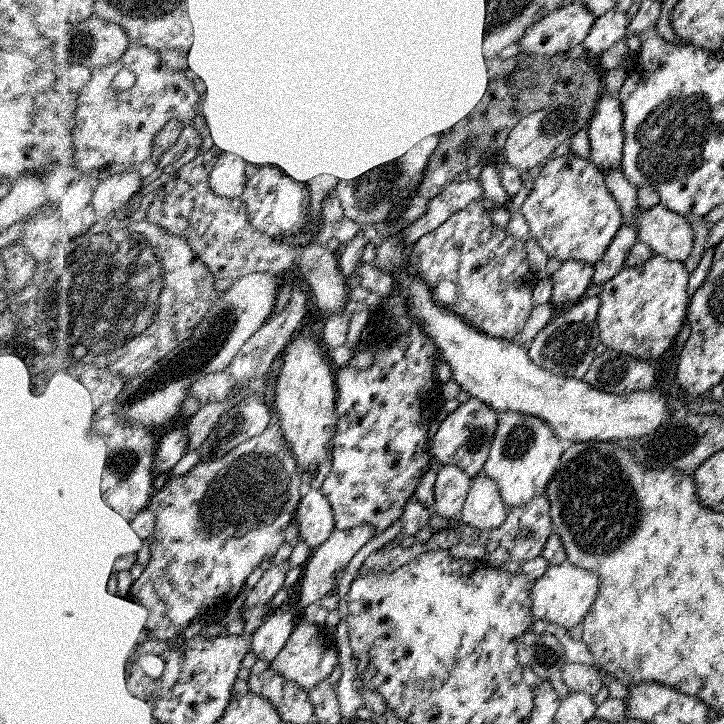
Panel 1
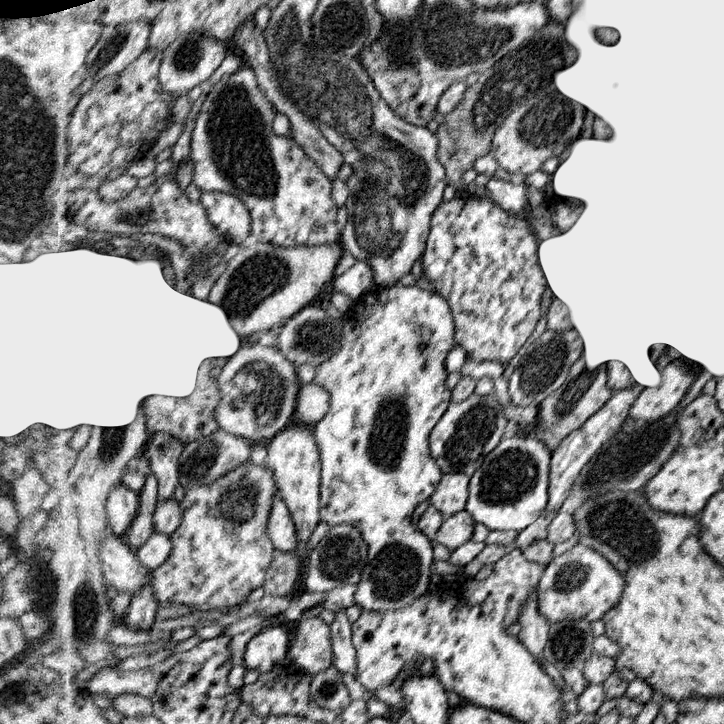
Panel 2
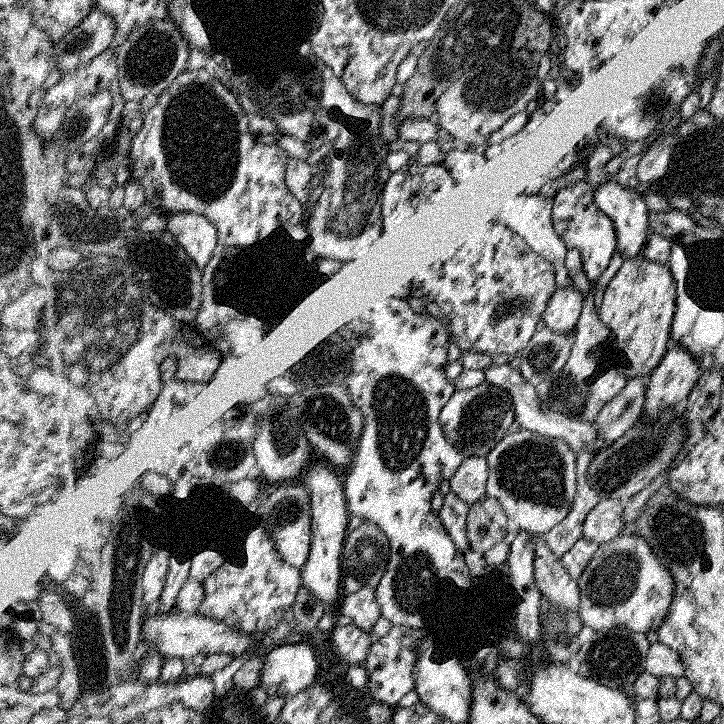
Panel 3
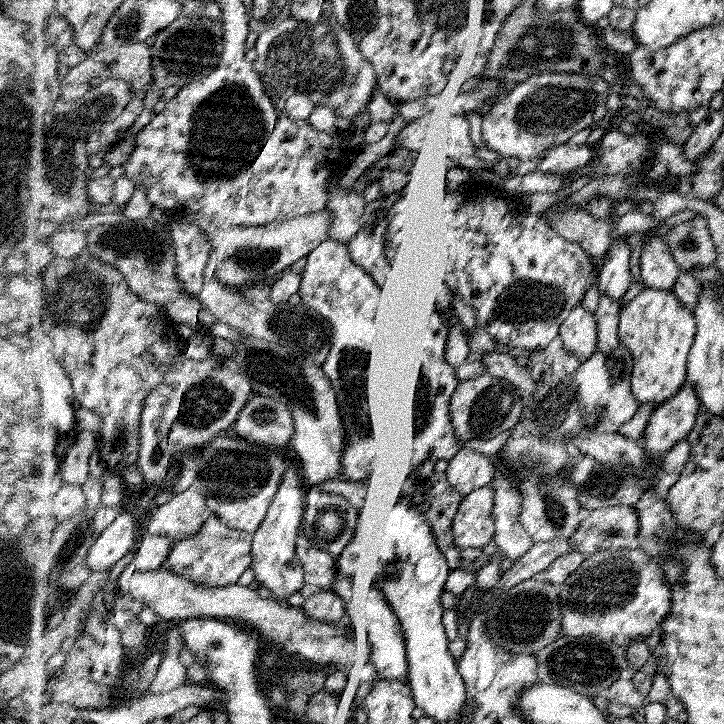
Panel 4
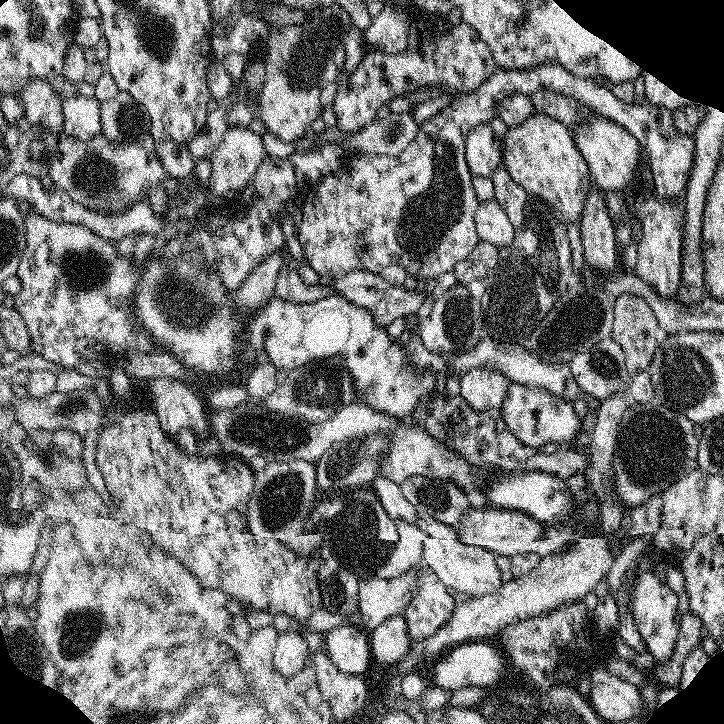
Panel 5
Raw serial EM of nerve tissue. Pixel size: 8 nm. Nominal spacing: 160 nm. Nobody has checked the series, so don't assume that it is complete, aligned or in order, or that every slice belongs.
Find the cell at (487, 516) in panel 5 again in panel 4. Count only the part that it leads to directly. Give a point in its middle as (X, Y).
(373, 615)

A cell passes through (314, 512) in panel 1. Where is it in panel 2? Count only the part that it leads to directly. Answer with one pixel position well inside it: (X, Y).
(283, 529)

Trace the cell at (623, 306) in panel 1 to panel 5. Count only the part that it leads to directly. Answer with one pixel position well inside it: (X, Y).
(542, 156)

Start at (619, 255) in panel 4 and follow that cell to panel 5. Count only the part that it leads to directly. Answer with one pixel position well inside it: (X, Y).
(484, 148)

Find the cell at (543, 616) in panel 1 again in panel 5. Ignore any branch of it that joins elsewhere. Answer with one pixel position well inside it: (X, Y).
(699, 374)

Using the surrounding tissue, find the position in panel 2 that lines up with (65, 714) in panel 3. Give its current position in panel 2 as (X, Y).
(13, 645)

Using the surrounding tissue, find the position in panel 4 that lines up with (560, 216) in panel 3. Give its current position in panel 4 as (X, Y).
(584, 219)

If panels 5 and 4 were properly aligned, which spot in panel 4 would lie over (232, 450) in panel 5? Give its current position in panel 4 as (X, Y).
(202, 334)

